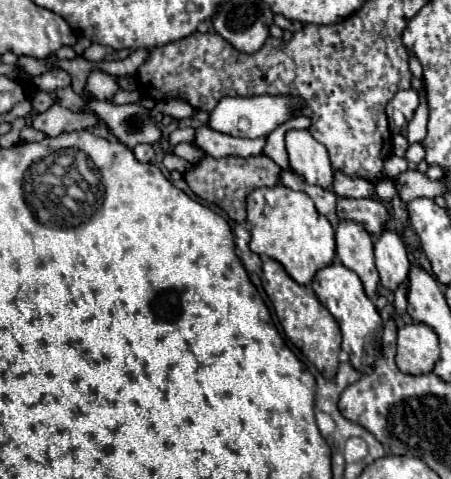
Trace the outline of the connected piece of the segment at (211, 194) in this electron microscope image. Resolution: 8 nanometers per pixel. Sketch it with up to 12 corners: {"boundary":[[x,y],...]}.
{"boundary":[[204,156],[184,180],[246,220],[246,196],[278,184],[268,156]]}

